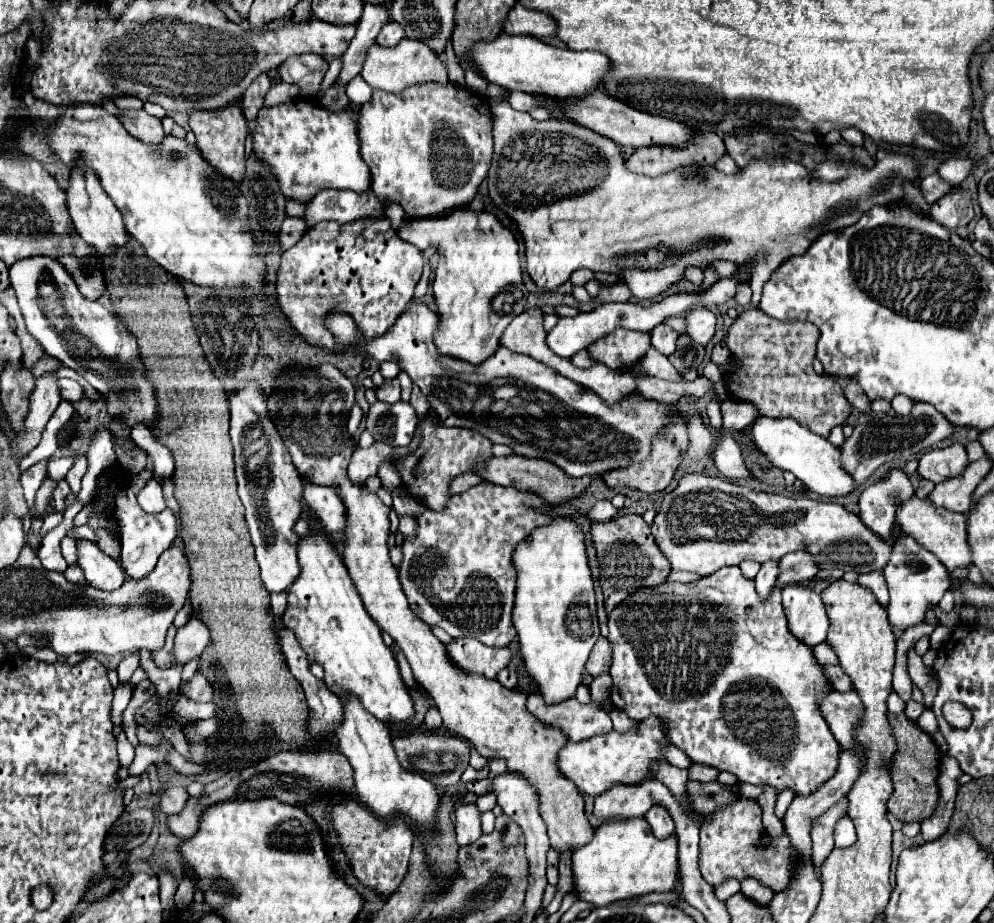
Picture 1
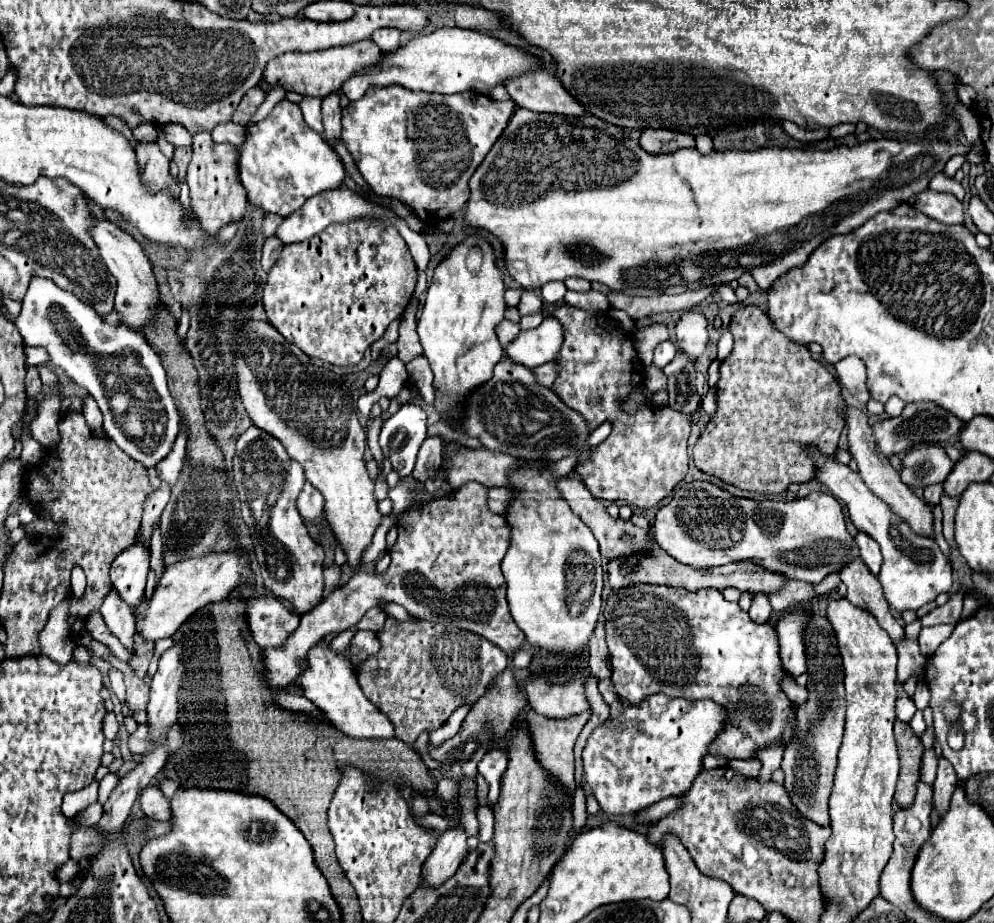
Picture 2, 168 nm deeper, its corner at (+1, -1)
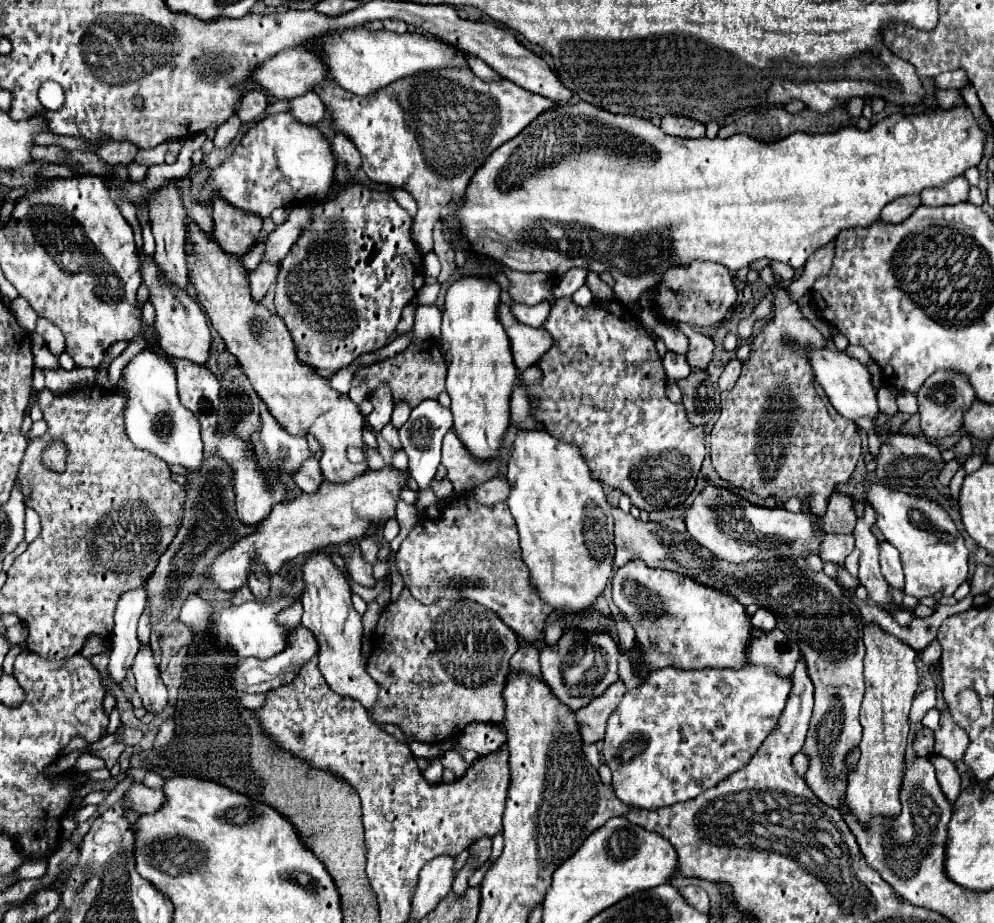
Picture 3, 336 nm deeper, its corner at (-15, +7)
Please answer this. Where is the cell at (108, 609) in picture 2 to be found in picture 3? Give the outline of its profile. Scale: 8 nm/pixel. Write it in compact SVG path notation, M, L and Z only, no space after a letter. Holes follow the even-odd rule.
M140 647L132 673L136 677L136 691L142 699L142 707L148 713L160 715L168 705L168 689L160 679L150 647Z

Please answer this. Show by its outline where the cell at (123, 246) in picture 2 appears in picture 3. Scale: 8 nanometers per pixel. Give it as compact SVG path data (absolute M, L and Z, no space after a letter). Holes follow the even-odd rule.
M138 253L140 257L140 269L142 269L142 281L148 285L150 289L150 301L156 307L156 331L160 335L160 347L164 349L164 353L168 353L174 359L188 359L196 365L206 365L208 357L210 357L210 329L208 329L208 321L206 315L202 313L202 309L194 303L194 299L178 289L176 285L166 285L164 281L160 281L154 257L148 257L144 253Z

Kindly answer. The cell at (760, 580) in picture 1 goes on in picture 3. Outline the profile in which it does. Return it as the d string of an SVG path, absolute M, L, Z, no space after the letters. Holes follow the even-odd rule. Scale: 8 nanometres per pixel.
M758 609L754 615L752 615L752 629L760 629L760 631L772 631L776 627L776 617L768 611L768 609Z

